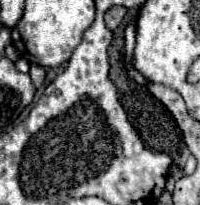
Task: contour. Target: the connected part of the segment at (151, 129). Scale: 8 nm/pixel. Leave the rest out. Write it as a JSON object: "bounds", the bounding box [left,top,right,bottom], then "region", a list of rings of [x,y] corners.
{"bounds":[109,20,183,160],"region":[[[127,20],[117,30],[113,30],[113,42],[111,42],[111,48],[109,48],[109,62],[111,62],[111,74],[109,74],[109,78],[113,78],[113,82],[117,84],[121,104],[123,104],[125,112],[129,114],[129,120],[133,122],[135,130],[143,138],[145,146],[153,148],[157,152],[165,152],[173,160],[177,160],[179,154],[181,154],[181,150],[183,150],[183,142],[181,142],[181,130],[179,130],[175,118],[169,114],[169,110],[157,98],[153,98],[153,94],[149,94],[147,88],[143,88],[141,84],[137,84],[127,74],[127,70],[125,70],[125,38],[123,38],[125,26],[127,26]]]}

